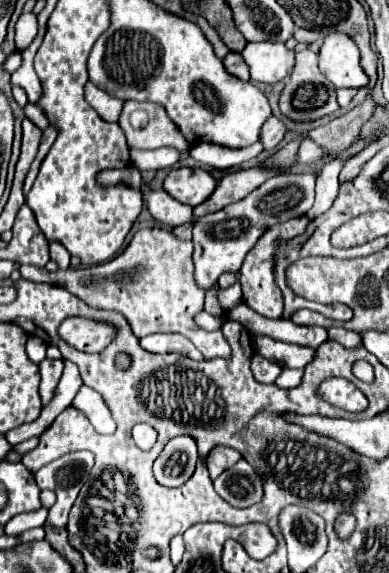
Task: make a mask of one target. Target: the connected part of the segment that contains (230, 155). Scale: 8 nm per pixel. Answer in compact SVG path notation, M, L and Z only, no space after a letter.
M200 143L190 149L190 155L204 165L210 165L216 169L230 169L258 157L262 151L264 151L262 143L254 143L244 149L228 149L214 143Z

